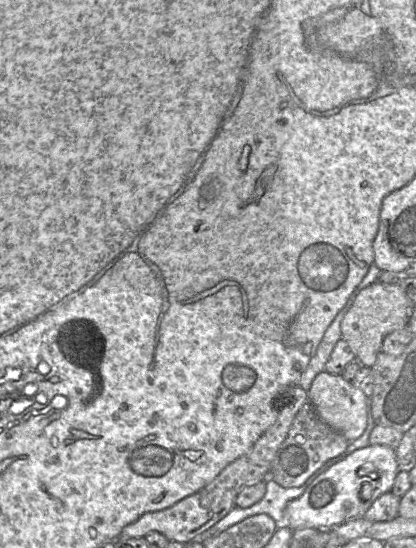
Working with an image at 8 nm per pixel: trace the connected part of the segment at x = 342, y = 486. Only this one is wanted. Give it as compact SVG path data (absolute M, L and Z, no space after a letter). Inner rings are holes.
M371 445L357 449L315 478L296 499L290 501L284 512L284 525L292 530L301 528L332 528L349 520L363 518L372 504L384 493L392 490L400 467L395 449L384 445ZM363 485L372 486L369 500L361 500Z

